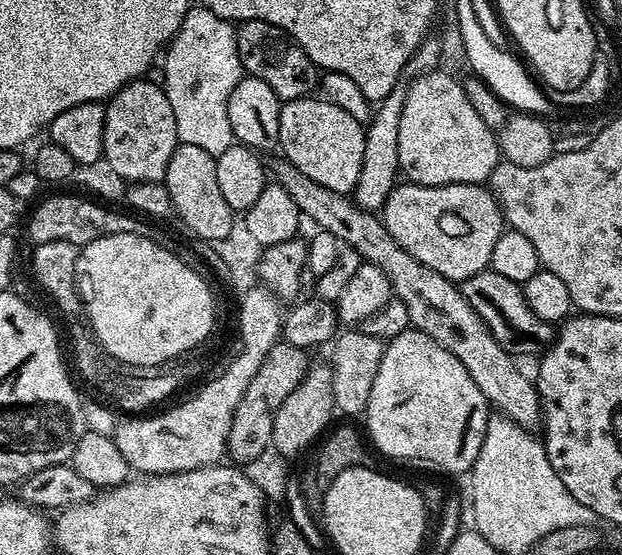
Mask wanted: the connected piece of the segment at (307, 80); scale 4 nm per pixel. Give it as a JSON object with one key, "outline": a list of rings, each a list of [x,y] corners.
{"outline":[[[244,19],[235,28],[237,53],[244,72],[269,85],[280,101],[306,99],[316,90],[321,79],[320,68],[300,49],[295,40],[283,30],[264,19]]]}

